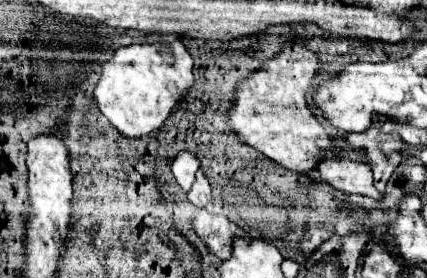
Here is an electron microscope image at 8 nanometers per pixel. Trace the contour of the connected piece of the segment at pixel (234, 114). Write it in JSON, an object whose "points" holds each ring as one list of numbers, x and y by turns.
{"points":[[286,43,280,55,266,61,258,71,238,83,226,113,230,119,230,131,236,133,244,145,254,147,286,169,296,173,308,173,314,169,324,155,330,155,328,151,336,153,334,139,328,137,324,125,310,113,308,105,318,67,318,55,308,51,304,43]]}

